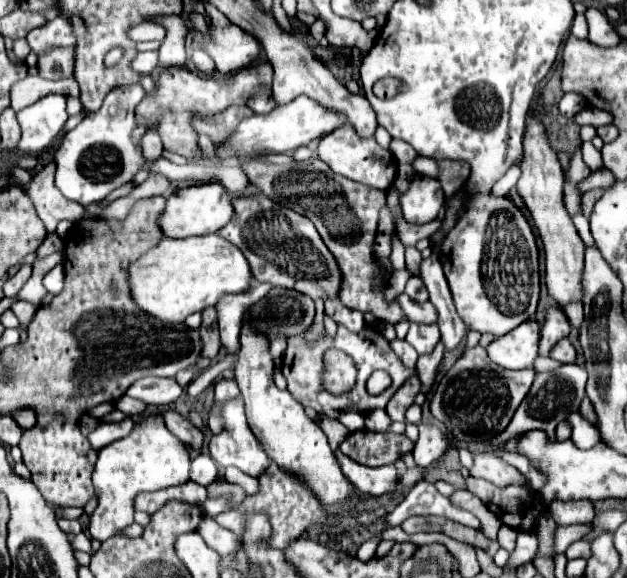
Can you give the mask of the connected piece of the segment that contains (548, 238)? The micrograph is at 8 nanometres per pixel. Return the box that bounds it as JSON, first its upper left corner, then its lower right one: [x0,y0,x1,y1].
[518,118,584,308]

